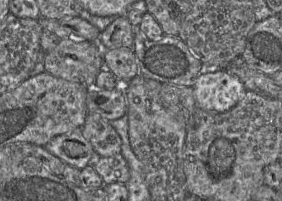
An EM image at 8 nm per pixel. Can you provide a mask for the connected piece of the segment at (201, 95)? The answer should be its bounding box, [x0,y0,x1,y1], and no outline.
[192,70,247,114]

